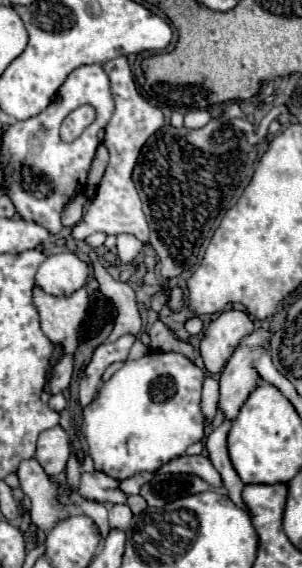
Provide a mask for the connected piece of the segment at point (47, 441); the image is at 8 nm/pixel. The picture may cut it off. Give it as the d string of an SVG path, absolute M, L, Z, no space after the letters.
M57 425L53 429L47 429L39 435L35 459L39 461L39 465L43 467L43 471L49 477L59 475L59 473L65 471L69 455L71 455L69 435L61 425Z

